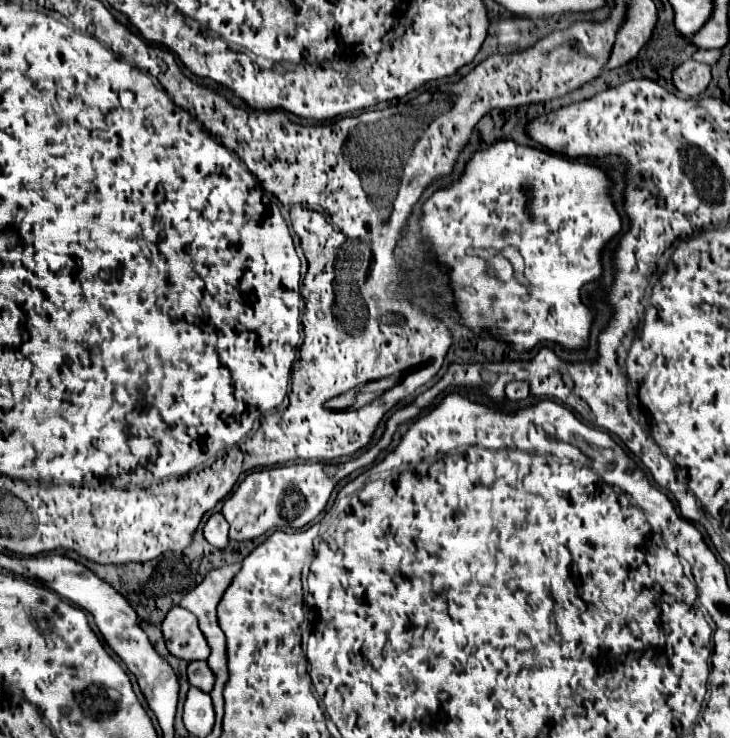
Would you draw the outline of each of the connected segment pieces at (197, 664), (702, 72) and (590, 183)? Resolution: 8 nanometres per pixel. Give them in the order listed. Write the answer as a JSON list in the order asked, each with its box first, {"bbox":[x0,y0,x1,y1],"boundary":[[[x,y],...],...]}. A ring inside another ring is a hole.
[{"bbox":[187,661,213,693],"boundary":[[[191,661],[189,667],[187,667],[187,677],[189,677],[189,683],[197,689],[201,689],[203,693],[209,693],[213,689],[213,671],[209,669],[207,661]]]},{"bbox":[673,59,711,97],"boundary":[[[689,59],[673,69],[673,85],[687,97],[701,95],[707,89],[709,81],[711,81],[711,67],[705,63]]]},{"bbox":[419,139,623,353],"boundary":[[[501,139],[491,143],[485,149],[477,149],[471,159],[465,165],[465,171],[461,173],[461,177],[457,181],[451,181],[447,187],[435,191],[427,203],[423,203],[421,211],[421,219],[419,219],[419,227],[421,227],[421,235],[431,243],[433,253],[437,255],[437,263],[439,267],[445,265],[445,269],[449,271],[449,281],[451,281],[451,289],[453,289],[453,309],[457,311],[461,323],[471,329],[475,335],[479,335],[481,331],[489,331],[493,335],[493,339],[505,343],[507,347],[511,347],[517,353],[527,353],[531,351],[535,345],[539,343],[559,343],[563,349],[567,351],[583,351],[589,345],[589,335],[591,335],[591,327],[595,321],[595,307],[591,305],[591,301],[583,301],[583,287],[587,283],[595,283],[601,279],[603,275],[603,263],[601,263],[601,255],[605,245],[621,231],[623,221],[613,205],[613,199],[609,197],[613,189],[613,181],[609,179],[609,173],[605,167],[601,165],[593,165],[593,163],[577,163],[577,161],[569,161],[563,159],[559,155],[549,155],[549,151],[543,149],[535,149],[535,147],[525,147],[515,143],[513,139]],[[505,247],[517,247],[523,261],[525,261],[525,271],[523,277],[515,275],[515,269],[511,263],[507,263],[507,259],[501,255],[501,251]]]}]

